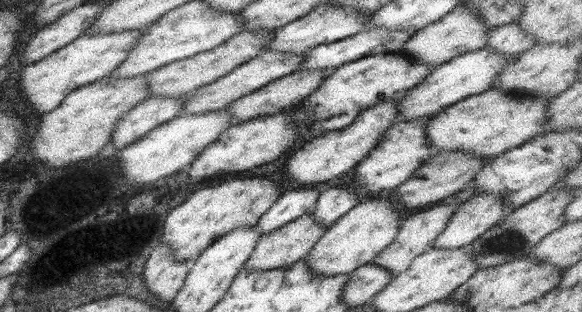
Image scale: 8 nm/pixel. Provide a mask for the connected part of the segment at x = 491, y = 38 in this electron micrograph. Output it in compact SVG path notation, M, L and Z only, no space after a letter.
M517 22L506 23L492 27L488 31L488 42L486 48L493 50L496 54L512 56L536 43L536 39L523 31Z

